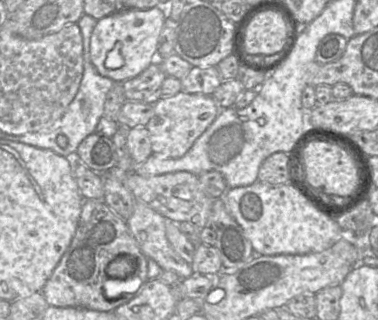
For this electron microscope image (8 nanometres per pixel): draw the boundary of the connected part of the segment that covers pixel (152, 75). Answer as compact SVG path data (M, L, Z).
M155 60L142 73L122 82L126 100L155 103L162 97L161 87L166 77Z

